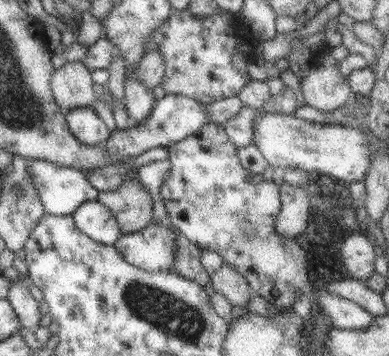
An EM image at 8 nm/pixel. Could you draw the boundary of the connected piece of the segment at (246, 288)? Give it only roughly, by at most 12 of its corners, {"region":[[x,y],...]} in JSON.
{"region":[[229,263],[211,283],[234,307],[247,307],[250,284]]}

